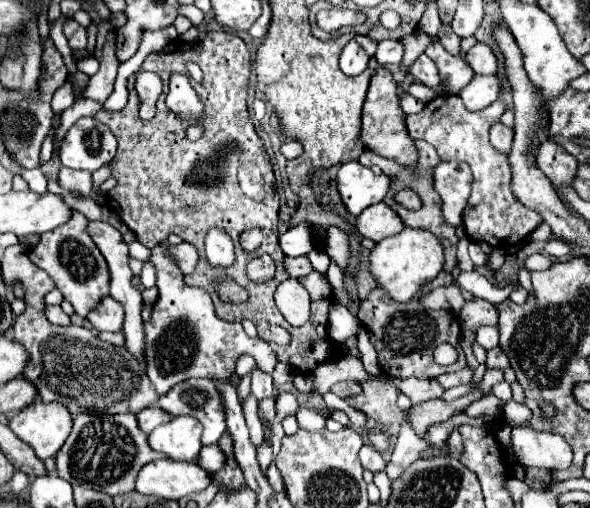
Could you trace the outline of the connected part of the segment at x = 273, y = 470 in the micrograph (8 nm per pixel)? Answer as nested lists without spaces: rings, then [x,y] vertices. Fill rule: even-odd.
[[[272,462],[270,464],[270,468],[268,468],[268,472],[266,472],[266,478],[268,478],[268,482],[270,482],[270,486],[278,492],[278,490],[284,490],[284,484],[282,484],[282,474],[278,472],[278,468],[276,468],[276,464]]]

